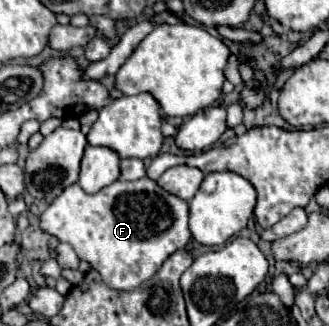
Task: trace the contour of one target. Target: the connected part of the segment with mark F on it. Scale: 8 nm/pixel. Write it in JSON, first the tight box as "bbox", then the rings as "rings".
{"bbox":[40,178,192,290],"rings":[[[140,178],[134,182],[116,180],[96,194],[86,194],[78,184],[72,184],[40,216],[40,228],[56,236],[60,242],[72,244],[78,258],[90,262],[90,266],[100,272],[104,284],[114,290],[134,290],[144,280],[152,278],[170,254],[186,248],[192,238],[188,228],[188,202],[162,190],[150,178]]]}

